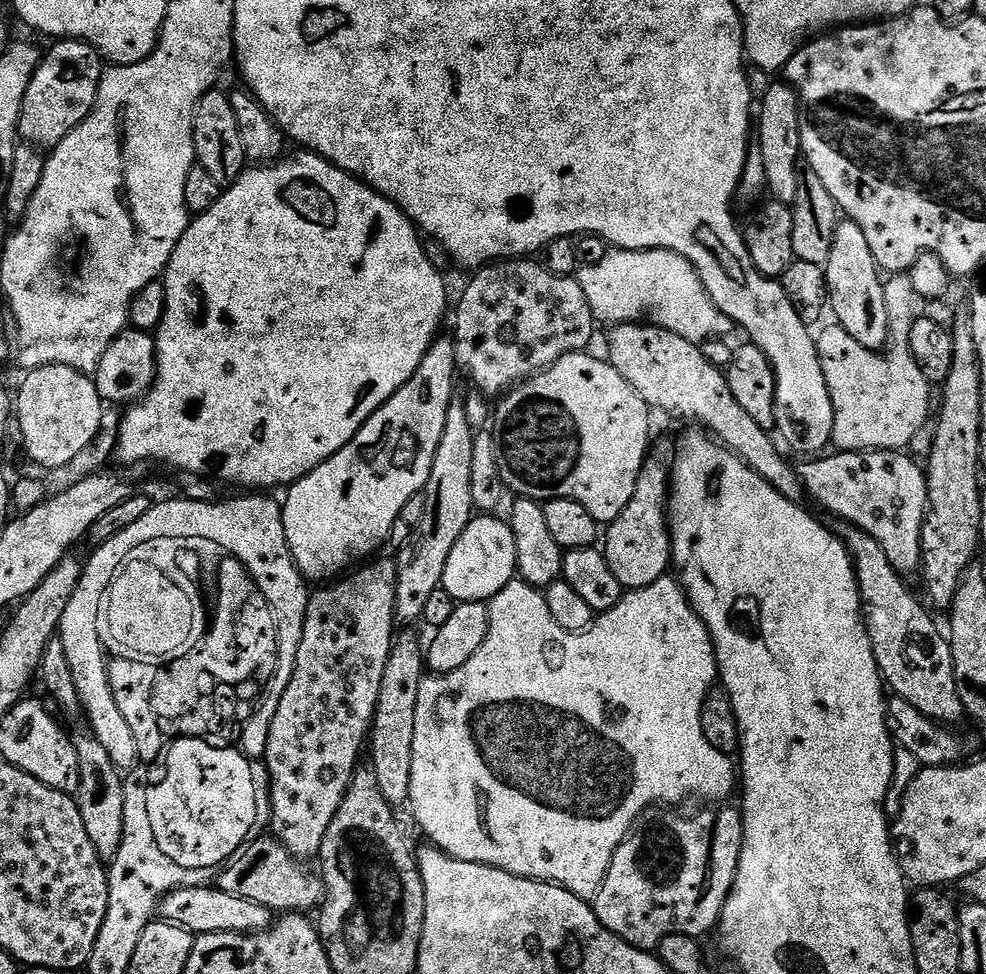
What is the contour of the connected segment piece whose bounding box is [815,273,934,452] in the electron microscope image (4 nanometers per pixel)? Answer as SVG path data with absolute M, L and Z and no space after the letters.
M897 273L891 275L884 283L884 293L887 302L887 318L890 321L889 339L883 351L872 352L870 349L854 342L854 338L850 338L850 334L846 334L846 330L839 326L831 326L825 330L821 336L815 337L816 349L818 350L818 358L822 362L822 374L826 374L826 386L830 386L830 398L834 402L834 434L832 435L832 444L842 452L898 452L907 449L908 443L919 434L924 428L924 423L928 420L928 415L933 415L934 404L932 408L932 391L933 385L929 383L926 374L920 369L918 362L911 353L910 336L914 324L918 319L927 315L927 301L922 298L922 294L918 294L918 290L914 289L914 282L911 275L907 273Z

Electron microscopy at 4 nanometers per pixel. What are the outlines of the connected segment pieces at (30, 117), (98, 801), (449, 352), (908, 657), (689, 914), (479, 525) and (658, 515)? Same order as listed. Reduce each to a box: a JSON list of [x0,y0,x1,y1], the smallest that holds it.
[[19,40,105,146],[73,732,125,860],[282,338,458,582],[834,522,966,726],[594,806,744,950],[443,514,517,602],[602,458,672,590]]

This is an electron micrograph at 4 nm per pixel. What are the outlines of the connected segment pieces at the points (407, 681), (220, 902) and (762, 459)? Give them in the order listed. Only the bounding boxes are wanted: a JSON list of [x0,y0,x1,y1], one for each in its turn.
[[370,632,426,806],[159,886,274,934],[606,322,806,502]]

